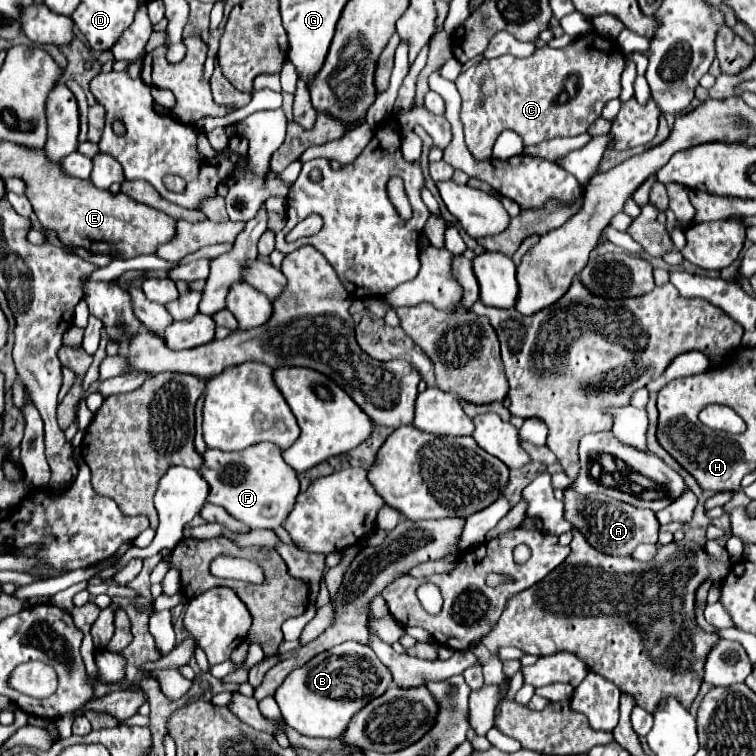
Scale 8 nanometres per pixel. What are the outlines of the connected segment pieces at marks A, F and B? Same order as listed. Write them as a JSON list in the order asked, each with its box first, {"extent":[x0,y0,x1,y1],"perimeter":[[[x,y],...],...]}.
[{"extent":[563,487,659,557],"perimeter":[[[573,487],[565,489],[563,503],[565,503],[565,519],[575,529],[579,529],[579,533],[587,539],[587,543],[591,547],[595,547],[597,551],[623,557],[623,555],[631,555],[633,549],[641,543],[657,543],[659,521],[657,521],[655,513],[649,509],[637,509],[633,505],[615,501],[615,499],[599,495],[599,493],[579,495],[573,491]]]},{"extent":[201,443,299,529],"perimeter":[[[259,443],[233,453],[207,449],[203,459],[205,465],[201,467],[201,475],[211,487],[207,501],[225,507],[235,519],[251,529],[277,529],[293,511],[299,495],[299,479],[295,469],[285,463],[275,443]]]},{"extent":[275,641,393,739],"perimeter":[[[345,641],[329,651],[315,655],[309,663],[295,669],[275,691],[281,715],[295,731],[307,737],[339,739],[353,715],[371,699],[383,695],[393,683],[393,675],[379,657],[357,641]]]}]

